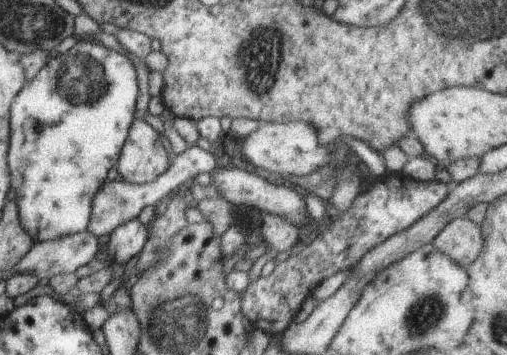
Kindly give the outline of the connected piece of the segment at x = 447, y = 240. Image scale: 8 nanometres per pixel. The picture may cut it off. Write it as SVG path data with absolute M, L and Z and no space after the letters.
M466 216L452 220L434 238L436 249L450 256L459 266L466 267L479 258L483 248L482 228Z

